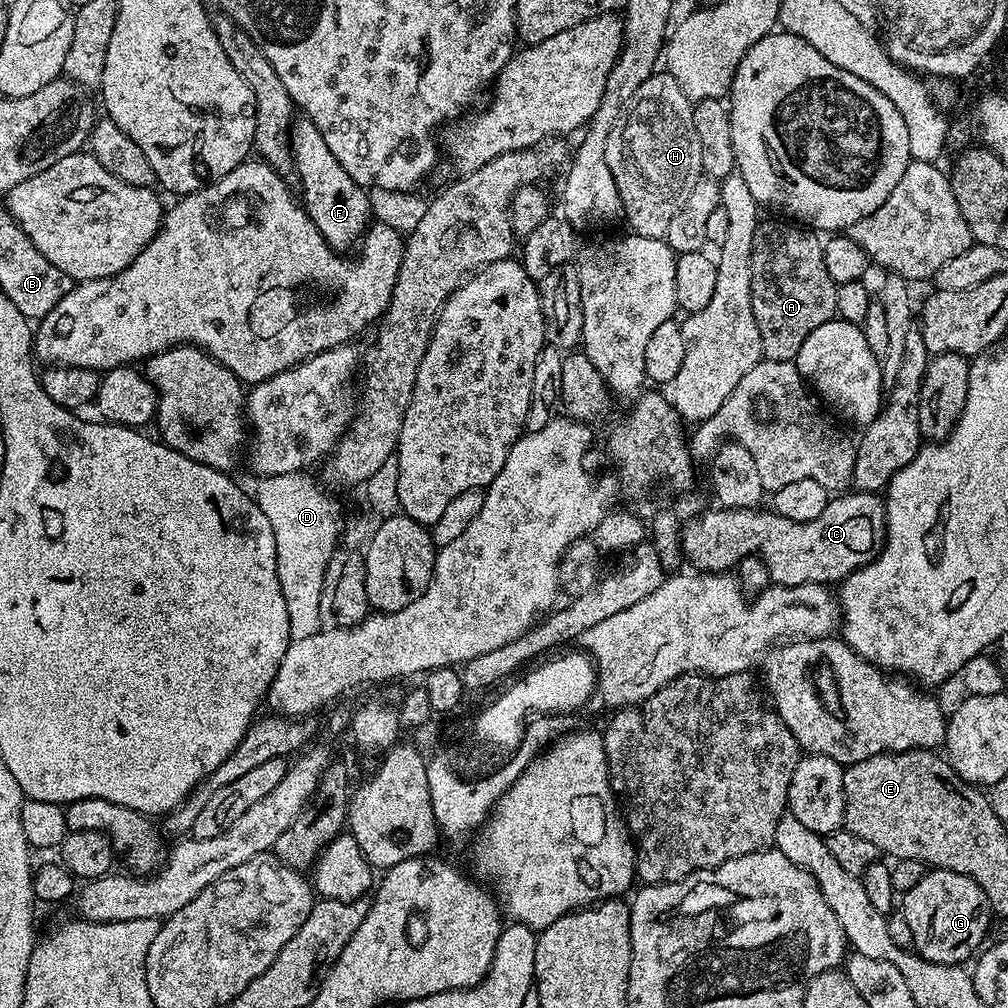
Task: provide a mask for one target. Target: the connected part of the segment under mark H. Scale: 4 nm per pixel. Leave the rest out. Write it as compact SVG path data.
M667 70L657 71L639 88L636 100L607 139L606 166L610 166L610 174L614 174L614 186L618 186L623 219L628 219L632 227L629 229L637 236L665 239L674 214L686 206L690 190L694 190L701 176L705 175L701 159L702 144L694 127L692 105L673 75Z

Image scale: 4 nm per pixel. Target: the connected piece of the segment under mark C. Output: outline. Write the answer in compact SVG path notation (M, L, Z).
M855 490L845 491L843 494L836 494L831 497L826 506L826 510L822 510L822 514L818 514L818 518L814 518L814 522L790 522L790 518L782 518L782 514L771 510L760 512L756 508L722 508L712 506L709 512L704 512L701 516L696 516L692 521L683 525L680 533L681 546L683 548L683 559L688 564L693 564L693 569L702 572L714 572L717 574L727 573L729 570L735 569L736 565L747 556L758 554L760 559L764 561L766 570L768 571L768 579L772 584L781 584L781 586L802 586L803 584L823 584L825 586L839 585L841 580L845 580L852 572L858 571L862 566L866 566L873 558L879 554L884 546L884 523L886 522L886 514L884 513L883 499L874 492L858 492Z

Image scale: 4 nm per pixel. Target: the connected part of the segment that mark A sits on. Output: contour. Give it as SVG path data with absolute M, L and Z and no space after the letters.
M764 222L757 227L750 262L752 305L754 306L754 318L758 322L758 330L762 338L763 359L774 362L795 361L798 350L802 350L802 342L806 342L806 337L814 330L818 330L822 322L836 316L836 283L826 270L824 240L807 227L797 227L792 222L784 223L788 224Z

